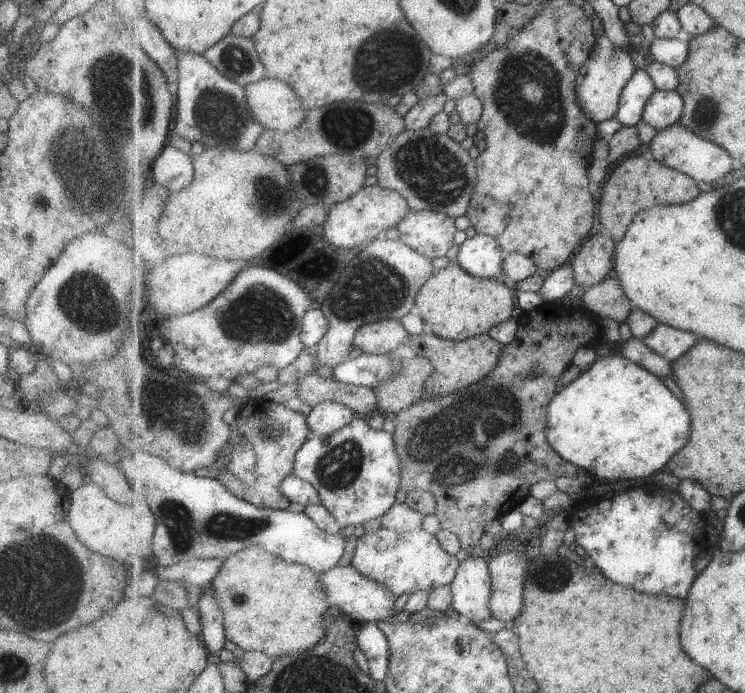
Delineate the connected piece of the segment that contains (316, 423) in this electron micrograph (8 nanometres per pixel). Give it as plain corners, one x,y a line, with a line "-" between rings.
325,401
312,407
308,416
310,430
319,436
331,436
341,428
351,424
355,411
337,401

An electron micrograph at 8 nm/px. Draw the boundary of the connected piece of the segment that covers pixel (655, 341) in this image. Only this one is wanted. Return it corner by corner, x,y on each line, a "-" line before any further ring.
659,323
659,326
647,338
644,338
644,341
651,350
674,362
686,355
698,339
694,332

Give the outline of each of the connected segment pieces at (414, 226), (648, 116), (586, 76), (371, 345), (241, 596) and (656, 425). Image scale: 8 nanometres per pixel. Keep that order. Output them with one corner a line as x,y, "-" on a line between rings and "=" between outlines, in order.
434,210
409,211
405,220
396,228
400,232
400,241
407,246
411,246
417,252
431,257
433,260
439,257
445,257
445,254
451,250
453,240
455,240
455,220
453,217
442,212
=
657,89
645,107
643,121
657,131
665,130
680,120
683,111
684,100
679,91
=
606,34
598,38
594,50
583,65
578,78
578,98
581,108
596,124
617,116
623,89
638,71
633,64
630,50
615,46
615,41
=
385,319
364,324
356,332
354,346
372,355
390,354
405,344
409,332
399,319
=
251,545
231,555
214,578
213,584
225,617
227,638
244,651
263,651
277,658
313,648
327,632
326,614
330,607
320,574
313,568
293,564
281,556
271,554
263,545
=
617,354
597,359
597,362
559,391
549,404
551,446
565,460
584,468
600,480
648,478
664,466
687,444
691,434
691,416
685,404
663,384
662,378
645,367

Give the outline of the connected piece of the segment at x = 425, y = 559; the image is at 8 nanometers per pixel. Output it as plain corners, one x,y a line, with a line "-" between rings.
385,527
358,538
351,564
363,576
389,588
395,598
399,598
405,592
409,595
421,590
431,592
439,586
452,584
460,565
457,556
443,550
436,534
431,534
425,529
403,534

